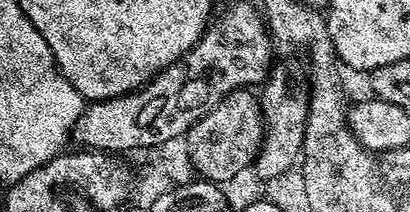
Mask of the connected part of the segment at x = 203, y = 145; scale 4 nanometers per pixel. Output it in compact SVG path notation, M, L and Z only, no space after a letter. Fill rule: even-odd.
M242 88L232 90L207 116L203 116L192 128L184 134L189 153L190 164L194 171L204 181L226 184L232 178L237 178L245 169L249 170L257 159L261 143L264 140L265 124L261 114L261 99L252 89Z

